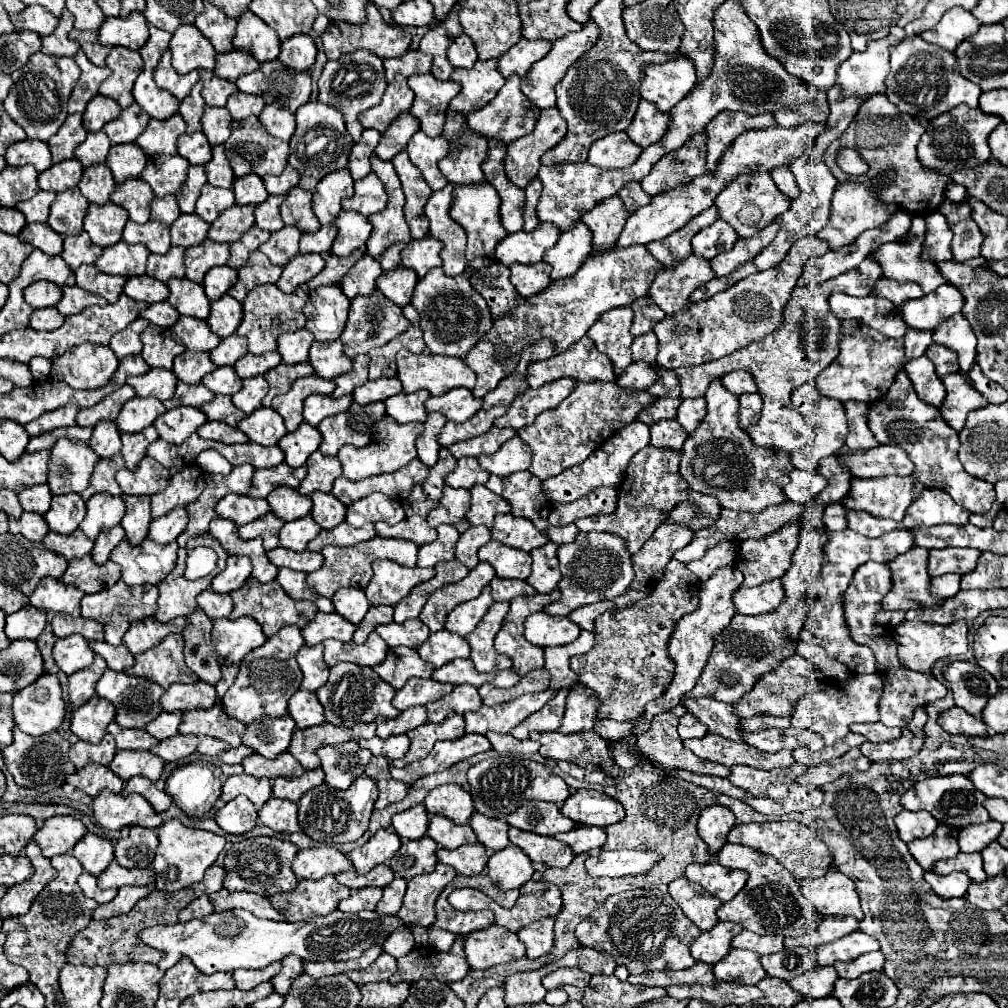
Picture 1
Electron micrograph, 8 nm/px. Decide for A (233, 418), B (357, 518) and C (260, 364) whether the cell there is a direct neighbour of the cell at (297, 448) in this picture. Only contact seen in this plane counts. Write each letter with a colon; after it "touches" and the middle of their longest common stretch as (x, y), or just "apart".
A: apart
B: apart
C: apart

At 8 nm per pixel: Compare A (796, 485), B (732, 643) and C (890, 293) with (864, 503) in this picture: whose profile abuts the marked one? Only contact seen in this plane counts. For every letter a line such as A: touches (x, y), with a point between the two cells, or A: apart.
A: apart
B: touches (848, 489)
C: apart

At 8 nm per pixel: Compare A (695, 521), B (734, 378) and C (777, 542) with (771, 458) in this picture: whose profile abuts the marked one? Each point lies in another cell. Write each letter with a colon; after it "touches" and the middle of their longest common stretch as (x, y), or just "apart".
A: touches (709, 495)
B: touches (727, 388)
C: apart

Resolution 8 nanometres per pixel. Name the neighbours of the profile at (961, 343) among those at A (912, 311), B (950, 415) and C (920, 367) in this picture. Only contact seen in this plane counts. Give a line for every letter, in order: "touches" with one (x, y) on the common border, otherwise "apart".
A: touches (946, 319)
B: touches (965, 378)
C: apart

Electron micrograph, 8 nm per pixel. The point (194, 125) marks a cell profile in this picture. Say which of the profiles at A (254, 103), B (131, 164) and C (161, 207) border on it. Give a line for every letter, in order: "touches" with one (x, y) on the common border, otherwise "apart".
A: apart
B: apart
C: apart

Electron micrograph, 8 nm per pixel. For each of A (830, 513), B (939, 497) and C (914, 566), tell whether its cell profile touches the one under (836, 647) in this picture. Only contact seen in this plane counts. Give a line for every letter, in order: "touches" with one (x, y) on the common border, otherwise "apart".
A: touches (836, 531)
B: touches (906, 528)
C: touches (901, 554)

